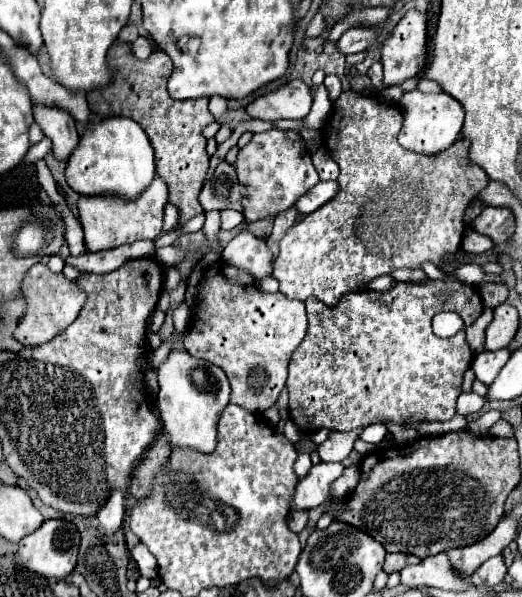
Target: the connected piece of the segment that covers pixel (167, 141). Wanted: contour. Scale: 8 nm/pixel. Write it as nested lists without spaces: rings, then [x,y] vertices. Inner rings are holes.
[[[115,42],[107,52],[107,64],[113,70],[111,84],[87,94],[89,108],[101,118],[109,116],[133,118],[145,130],[155,150],[157,176],[167,184],[169,204],[177,206],[179,210],[179,224],[177,224],[179,230],[187,220],[203,212],[197,196],[209,168],[209,156],[205,152],[207,140],[203,138],[201,130],[215,120],[207,108],[209,98],[195,98],[195,100],[171,98],[167,92],[167,80],[171,76],[173,64],[171,58],[161,50],[155,50],[147,60],[137,60],[131,54],[129,44]]]

